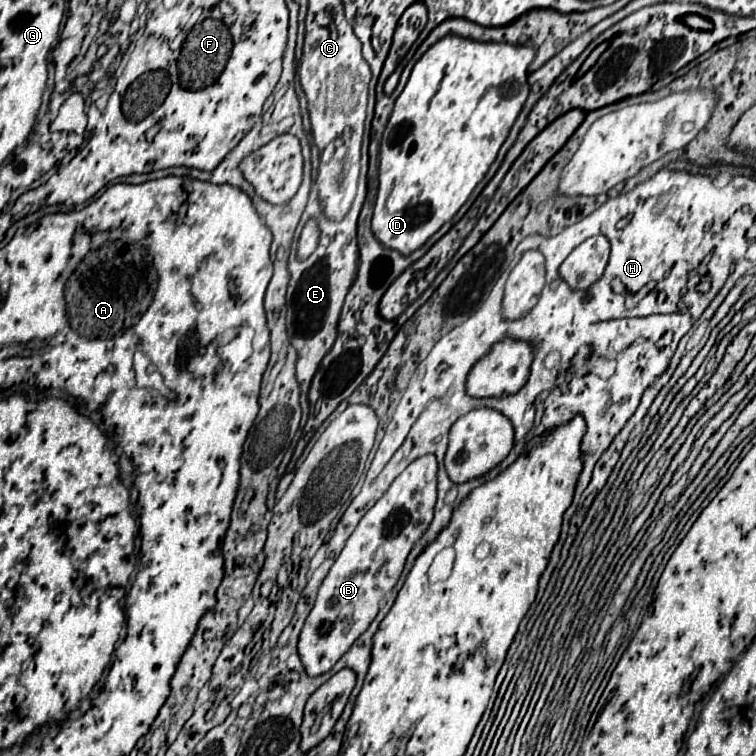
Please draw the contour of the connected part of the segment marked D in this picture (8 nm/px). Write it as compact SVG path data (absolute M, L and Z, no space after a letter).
M449 33L415 63L405 89L395 101L379 149L379 193L371 231L385 247L409 255L461 209L495 161L529 95L527 65L533 57L535 49L529 45L485 43Z

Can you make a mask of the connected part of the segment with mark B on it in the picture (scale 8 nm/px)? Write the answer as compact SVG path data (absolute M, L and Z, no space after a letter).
M433 453L415 459L363 515L323 579L315 605L299 635L299 657L311 677L329 671L339 657L367 631L383 597L397 585L405 559L427 531L437 499L437 459Z

